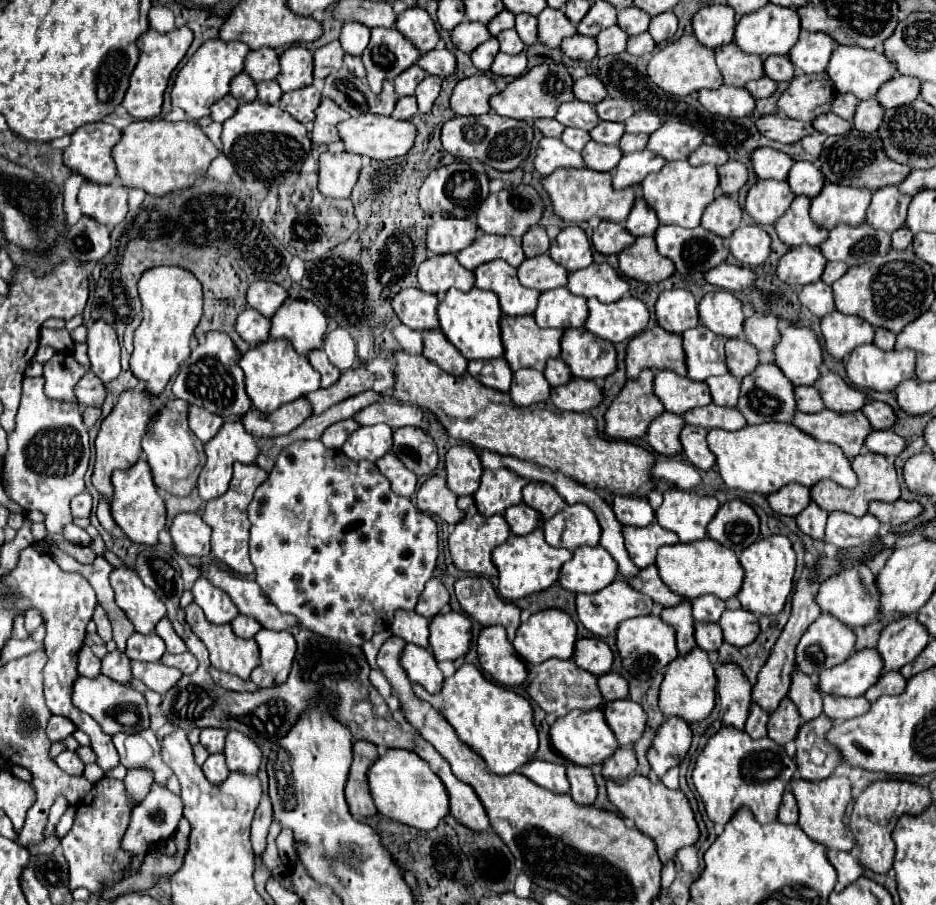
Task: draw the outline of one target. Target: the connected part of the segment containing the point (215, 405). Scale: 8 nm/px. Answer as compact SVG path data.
M209 332L205 344L197 344L193 348L191 356L179 368L173 384L173 394L193 406L205 408L223 418L243 416L251 408L251 400L243 384L243 372L239 368L239 352L227 334Z

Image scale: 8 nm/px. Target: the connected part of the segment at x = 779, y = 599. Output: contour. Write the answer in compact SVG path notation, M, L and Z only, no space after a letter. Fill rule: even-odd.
M769 536L757 540L753 546L743 550L739 562L745 570L745 580L741 590L737 592L737 600L741 608L753 614L779 614L785 606L785 600L793 588L795 574L795 552L787 536Z

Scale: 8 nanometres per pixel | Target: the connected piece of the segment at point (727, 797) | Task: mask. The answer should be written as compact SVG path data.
M723 726L699 754L693 770L693 784L711 822L725 824L739 808L749 808L757 822L769 824L777 820L781 796L795 770L795 760L789 758L777 742L769 738L751 740L747 732Z

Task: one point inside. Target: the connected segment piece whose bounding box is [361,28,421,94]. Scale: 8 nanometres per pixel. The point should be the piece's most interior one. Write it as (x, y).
(389, 53)

